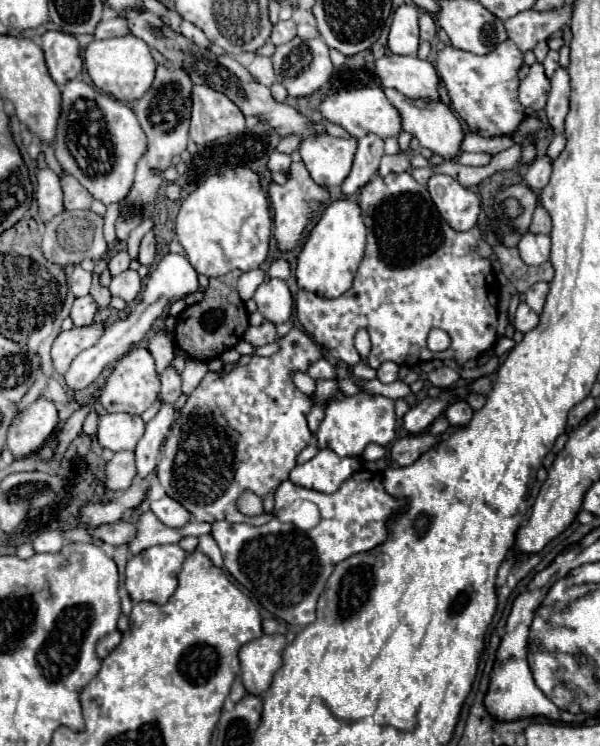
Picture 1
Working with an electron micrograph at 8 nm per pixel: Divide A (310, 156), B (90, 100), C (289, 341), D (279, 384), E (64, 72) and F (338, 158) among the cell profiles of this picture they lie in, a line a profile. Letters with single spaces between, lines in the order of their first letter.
A F
B
C D
E

